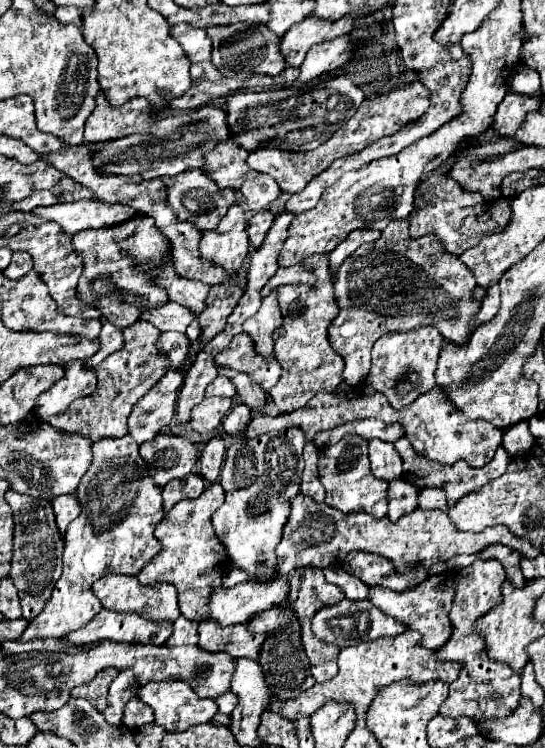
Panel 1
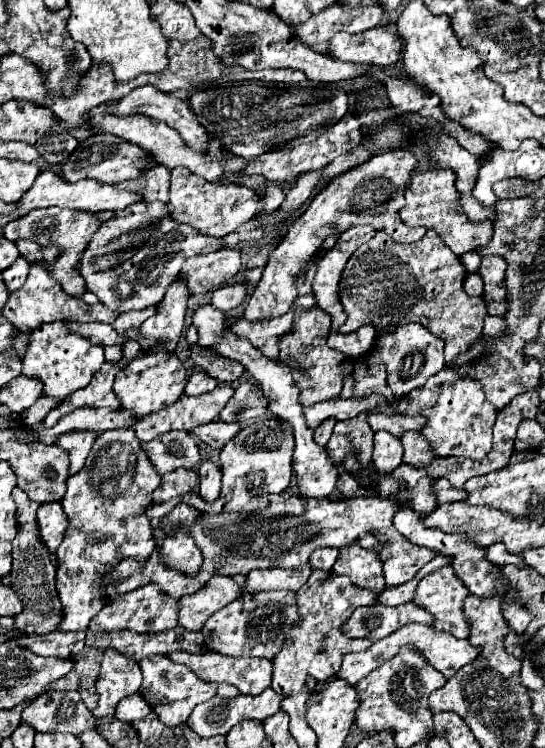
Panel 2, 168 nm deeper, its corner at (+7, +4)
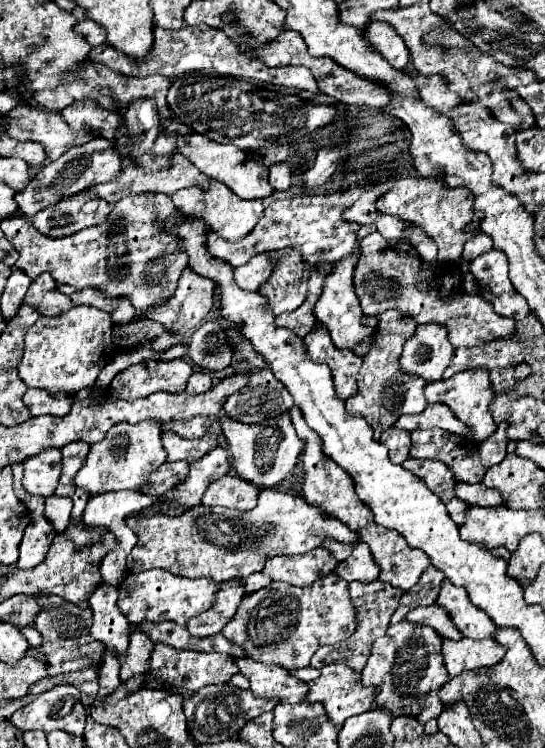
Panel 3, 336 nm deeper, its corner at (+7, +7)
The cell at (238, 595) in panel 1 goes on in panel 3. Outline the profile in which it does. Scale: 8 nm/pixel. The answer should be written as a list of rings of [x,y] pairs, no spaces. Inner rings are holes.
[[[314,548],[300,556],[276,556],[266,560],[264,574],[276,582],[288,582],[294,586],[310,586],[316,580],[328,576],[336,568],[338,560],[330,556],[326,548]]]

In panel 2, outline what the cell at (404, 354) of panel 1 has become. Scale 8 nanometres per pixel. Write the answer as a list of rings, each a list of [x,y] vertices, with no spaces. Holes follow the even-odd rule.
[[[418,323],[398,325],[394,333],[378,337],[376,351],[382,355],[386,369],[388,369],[388,387],[396,397],[410,393],[416,387],[422,387],[428,377],[442,371],[444,365],[444,341],[432,335],[426,327]]]

